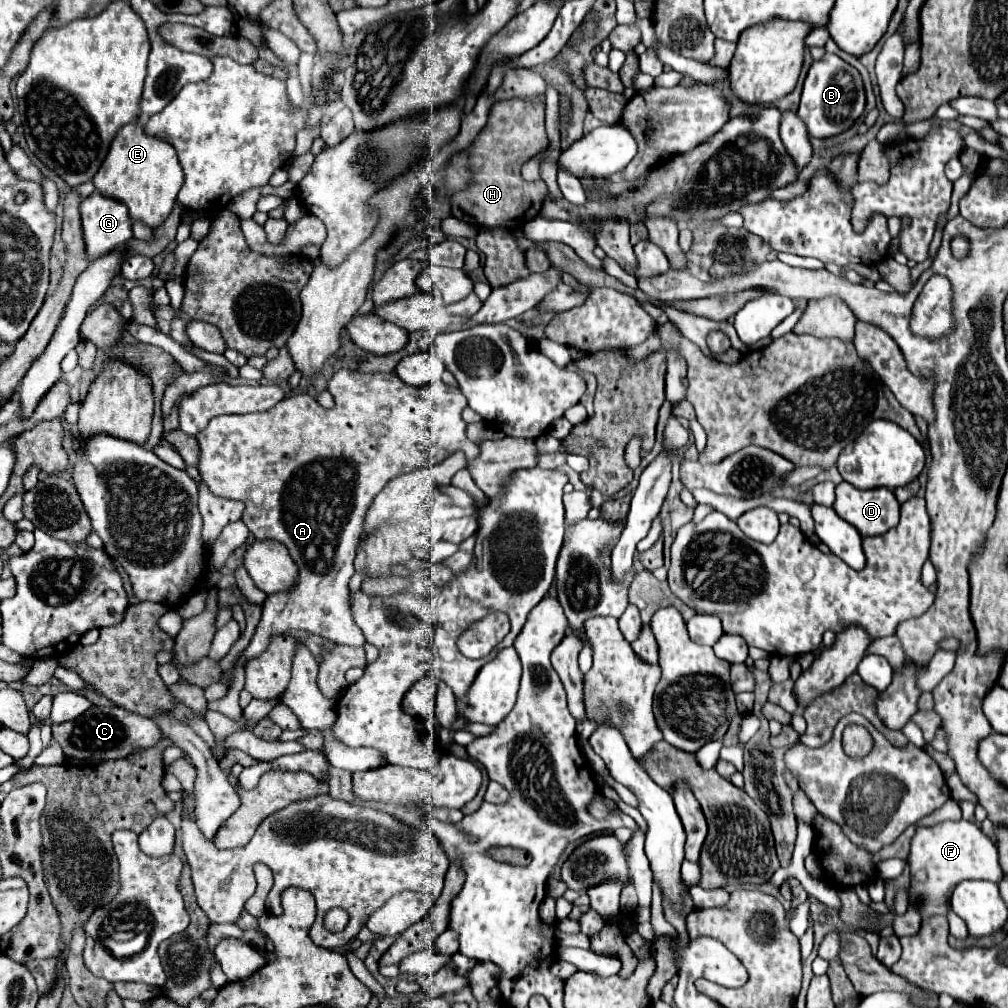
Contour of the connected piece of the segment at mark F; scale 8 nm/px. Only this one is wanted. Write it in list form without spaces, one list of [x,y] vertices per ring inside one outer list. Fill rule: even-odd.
[[[939,822],[929,828],[917,828],[911,838],[907,856],[911,868],[911,892],[909,900],[921,902],[921,916],[947,914],[947,894],[963,880],[991,880],[999,882],[1003,870],[999,866],[997,846],[971,822]]]

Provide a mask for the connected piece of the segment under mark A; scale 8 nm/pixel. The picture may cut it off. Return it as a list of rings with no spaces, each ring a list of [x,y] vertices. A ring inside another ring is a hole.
[[[339,370],[329,380],[327,390],[335,398],[335,406],[331,410],[321,408],[307,394],[297,394],[287,396],[267,412],[213,418],[207,428],[195,436],[201,448],[197,468],[209,490],[215,496],[245,502],[247,508],[243,512],[243,522],[253,536],[257,540],[271,538],[285,544],[299,568],[299,578],[289,590],[271,594],[263,602],[261,622],[257,624],[251,644],[241,654],[239,662],[259,656],[267,648],[271,636],[285,634],[287,630],[305,630],[335,644],[363,646],[363,632],[351,618],[347,584],[355,572],[355,552],[361,542],[365,514],[375,494],[379,494],[379,490],[383,490],[395,474],[423,466],[423,462],[441,462],[455,450],[463,450],[469,460],[479,454],[479,448],[465,438],[467,424],[459,412],[463,412],[467,400],[459,388],[443,382],[415,388],[403,384],[397,374]]]

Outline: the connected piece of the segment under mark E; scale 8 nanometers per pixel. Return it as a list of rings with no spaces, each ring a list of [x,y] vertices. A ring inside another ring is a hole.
[[[139,120],[117,130],[103,166],[93,178],[93,184],[103,196],[127,204],[129,216],[133,220],[143,220],[147,226],[155,228],[161,226],[173,210],[177,192],[183,186],[183,170],[179,166],[175,148],[161,138],[149,136],[143,130],[143,122]]]

